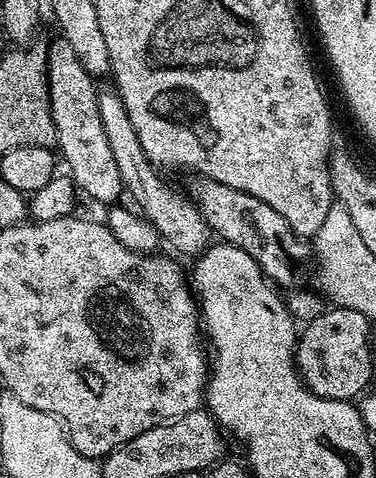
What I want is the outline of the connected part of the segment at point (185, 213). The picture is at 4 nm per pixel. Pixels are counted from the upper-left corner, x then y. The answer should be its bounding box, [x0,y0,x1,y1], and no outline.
[98,88,212,256]

